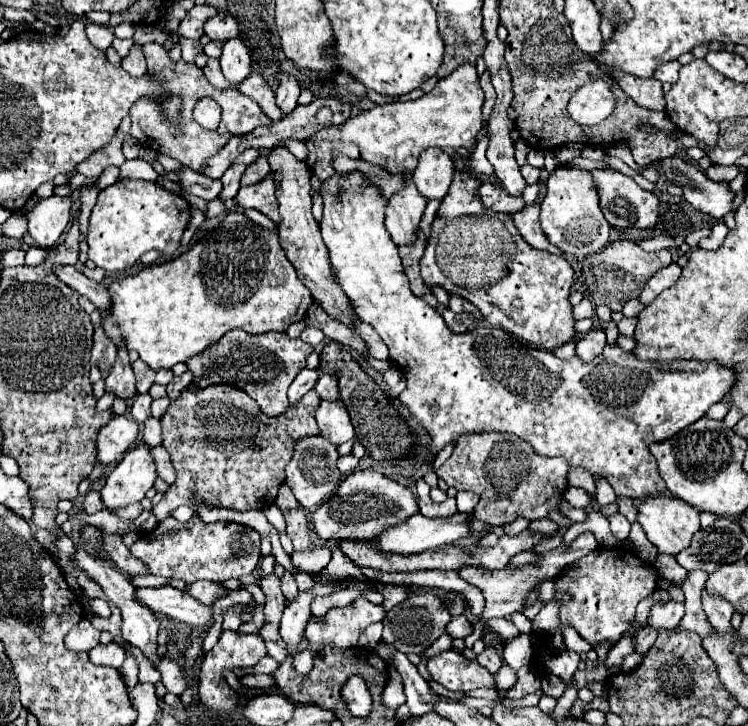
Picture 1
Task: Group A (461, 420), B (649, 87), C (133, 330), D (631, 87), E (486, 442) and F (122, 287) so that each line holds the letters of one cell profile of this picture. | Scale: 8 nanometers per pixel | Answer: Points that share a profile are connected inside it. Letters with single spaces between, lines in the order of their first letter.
A
B D
C F
E

